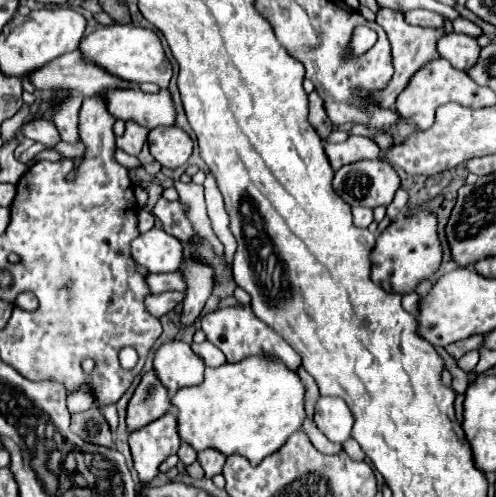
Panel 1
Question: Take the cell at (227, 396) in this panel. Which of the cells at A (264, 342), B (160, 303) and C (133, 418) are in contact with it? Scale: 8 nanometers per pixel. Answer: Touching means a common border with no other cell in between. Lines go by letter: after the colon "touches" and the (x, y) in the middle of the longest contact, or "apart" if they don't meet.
A: touches (265, 353)
B: apart
C: touches (171, 403)

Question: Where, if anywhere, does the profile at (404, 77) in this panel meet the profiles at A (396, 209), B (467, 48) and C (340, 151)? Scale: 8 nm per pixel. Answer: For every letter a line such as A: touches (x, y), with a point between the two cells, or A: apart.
A: apart
B: touches (438, 44)
C: apart

